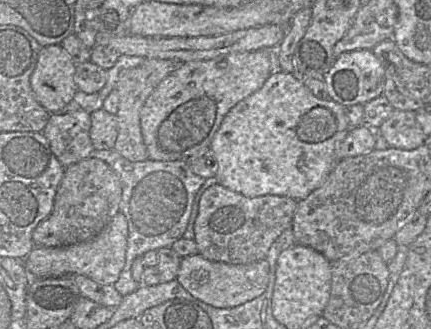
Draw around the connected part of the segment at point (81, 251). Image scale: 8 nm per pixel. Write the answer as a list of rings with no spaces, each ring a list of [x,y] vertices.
[[[119,212],[89,241],[65,247],[34,247],[24,259],[24,266],[32,279],[83,275],[101,285],[114,285],[125,265],[127,239],[127,220]]]

